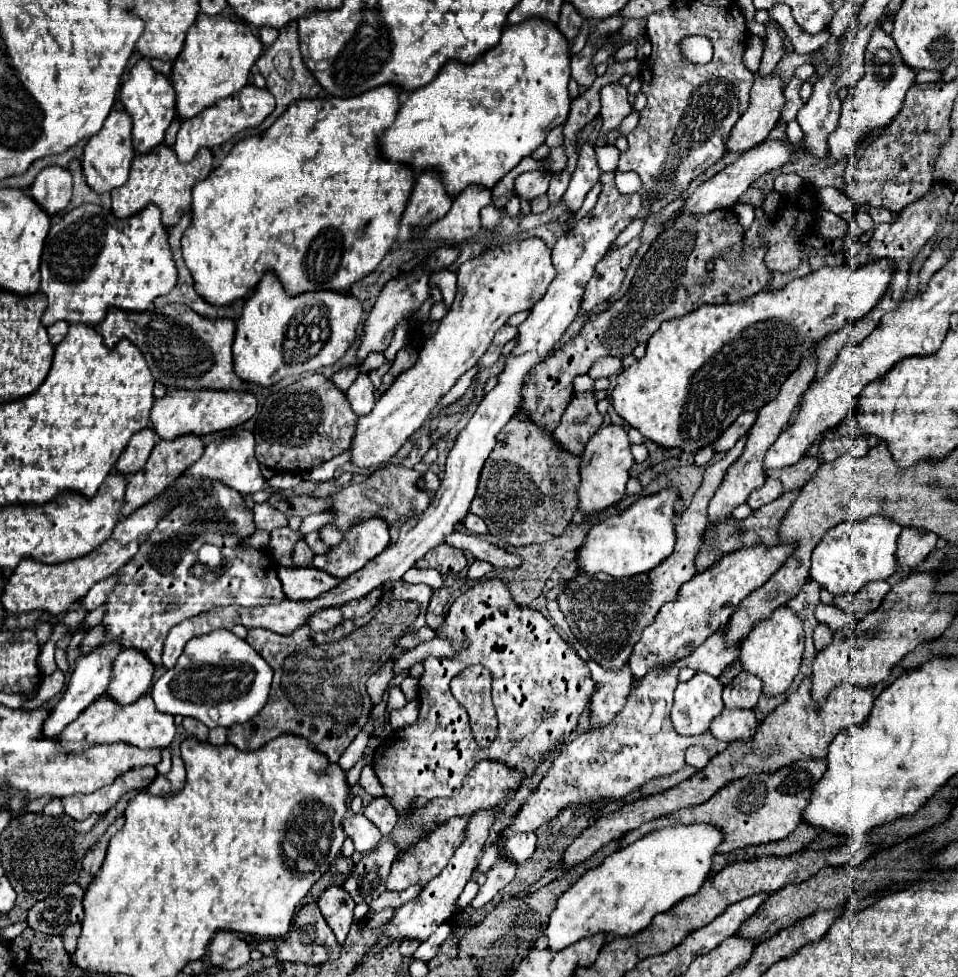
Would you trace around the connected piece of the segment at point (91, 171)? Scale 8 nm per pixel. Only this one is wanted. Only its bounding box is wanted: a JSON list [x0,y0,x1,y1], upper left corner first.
[82,109,136,193]

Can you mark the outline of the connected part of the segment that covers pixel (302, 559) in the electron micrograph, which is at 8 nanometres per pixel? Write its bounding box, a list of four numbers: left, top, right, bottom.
[292,541,314,567]

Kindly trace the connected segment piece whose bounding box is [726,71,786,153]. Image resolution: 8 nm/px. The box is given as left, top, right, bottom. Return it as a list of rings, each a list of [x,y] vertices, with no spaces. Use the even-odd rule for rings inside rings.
[[[760,71],[754,73],[754,85],[752,85],[752,91],[750,91],[750,107],[744,111],[740,121],[732,127],[732,133],[730,133],[730,139],[728,139],[728,145],[726,145],[728,151],[734,151],[734,153],[748,151],[750,147],[762,143],[768,137],[768,133],[778,123],[780,111],[784,109],[784,103],[786,103],[784,85],[786,85],[786,81],[776,71],[772,71],[770,75],[762,75]]]

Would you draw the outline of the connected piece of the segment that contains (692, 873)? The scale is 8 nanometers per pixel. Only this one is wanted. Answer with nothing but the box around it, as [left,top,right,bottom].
[544,823,724,951]

